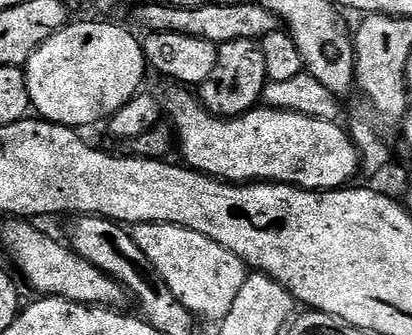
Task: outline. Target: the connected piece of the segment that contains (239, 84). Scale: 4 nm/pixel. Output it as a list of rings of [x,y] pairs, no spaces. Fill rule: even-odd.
[[[232,41],[217,46],[215,71],[199,86],[201,106],[215,117],[241,117],[250,109],[258,108],[265,96],[265,86],[269,81],[267,63],[263,63],[263,51],[255,41]]]

